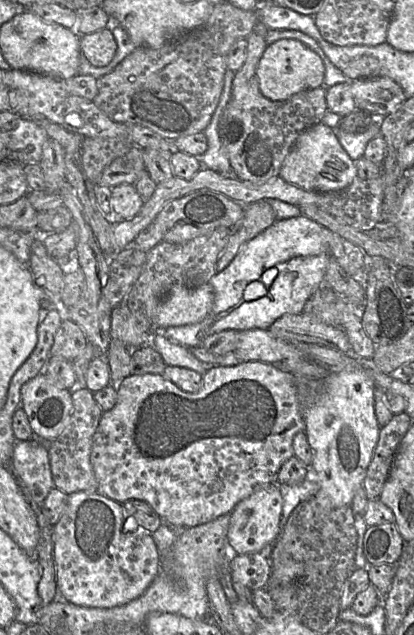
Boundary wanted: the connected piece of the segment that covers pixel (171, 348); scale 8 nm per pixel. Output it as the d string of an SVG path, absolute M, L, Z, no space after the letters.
M153 329L151 347L162 356L166 365L188 368L203 375L210 366L195 357L187 347L174 343L167 339L165 329Z

